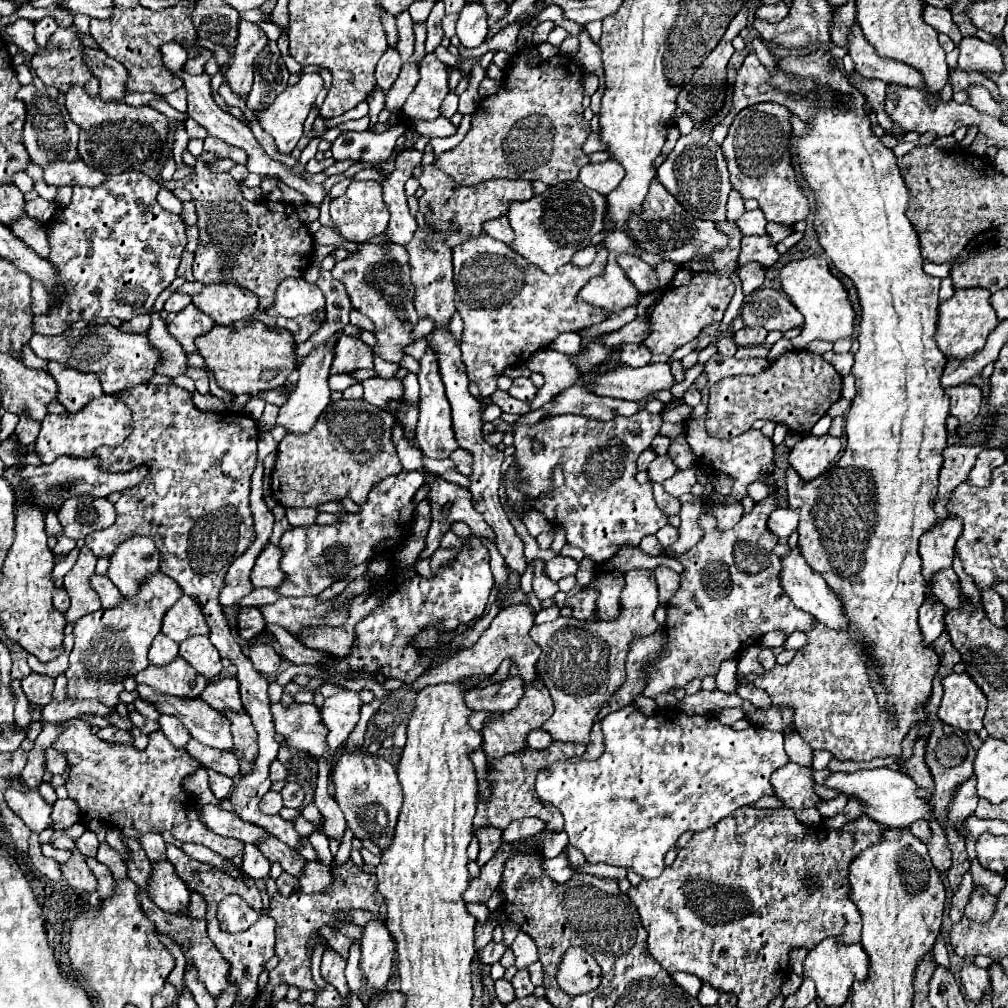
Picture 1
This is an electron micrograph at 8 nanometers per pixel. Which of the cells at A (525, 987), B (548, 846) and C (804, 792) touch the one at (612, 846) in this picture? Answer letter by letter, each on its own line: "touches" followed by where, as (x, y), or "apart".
A: apart
B: touches (567, 835)
C: touches (772, 774)

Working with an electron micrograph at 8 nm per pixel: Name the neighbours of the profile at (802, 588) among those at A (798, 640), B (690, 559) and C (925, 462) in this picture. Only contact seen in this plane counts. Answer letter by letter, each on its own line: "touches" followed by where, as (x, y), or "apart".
A: apart
B: touches (790, 597)
C: touches (831, 590)

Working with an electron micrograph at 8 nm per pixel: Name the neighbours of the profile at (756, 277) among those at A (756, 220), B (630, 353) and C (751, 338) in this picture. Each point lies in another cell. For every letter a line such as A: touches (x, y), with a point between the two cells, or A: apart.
A: apart
B: apart
C: apart

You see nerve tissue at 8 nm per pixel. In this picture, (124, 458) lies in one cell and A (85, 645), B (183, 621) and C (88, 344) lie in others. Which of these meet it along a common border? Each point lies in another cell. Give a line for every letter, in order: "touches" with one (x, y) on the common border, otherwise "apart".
A: touches (172, 579)
B: touches (201, 610)
C: touches (134, 386)

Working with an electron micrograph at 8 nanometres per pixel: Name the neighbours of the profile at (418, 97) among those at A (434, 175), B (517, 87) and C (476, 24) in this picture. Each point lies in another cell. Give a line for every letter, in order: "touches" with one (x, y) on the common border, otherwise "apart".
A: apart
B: apart
C: apart

